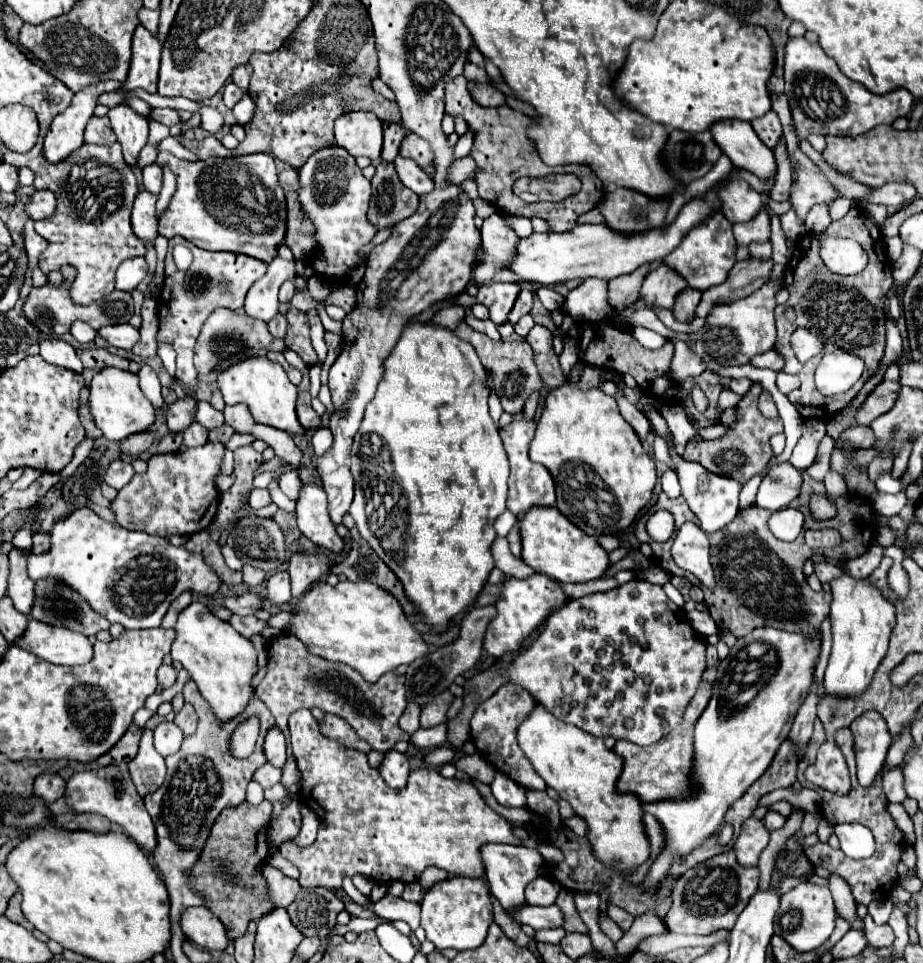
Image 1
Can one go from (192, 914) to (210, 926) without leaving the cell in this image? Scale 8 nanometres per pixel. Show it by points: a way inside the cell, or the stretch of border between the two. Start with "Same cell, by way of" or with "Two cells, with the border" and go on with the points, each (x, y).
Same cell, by way of (204, 925)

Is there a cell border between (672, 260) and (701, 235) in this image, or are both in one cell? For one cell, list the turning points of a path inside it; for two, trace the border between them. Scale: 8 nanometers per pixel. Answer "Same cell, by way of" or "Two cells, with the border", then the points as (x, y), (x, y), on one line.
Same cell, by way of (700, 249)

